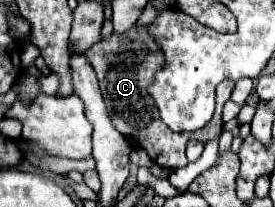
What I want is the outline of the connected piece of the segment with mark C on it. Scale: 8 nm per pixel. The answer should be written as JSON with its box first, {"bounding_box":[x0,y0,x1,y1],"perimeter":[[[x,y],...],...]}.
{"bounding_box":[86,27,234,169],"perimeter":[[[134,27],[126,35],[112,35],[110,39],[98,41],[90,51],[86,51],[86,61],[90,61],[92,69],[98,75],[100,81],[100,91],[104,95],[104,103],[108,107],[110,119],[114,127],[128,139],[134,141],[134,145],[142,147],[156,165],[166,167],[166,169],[178,169],[188,163],[186,159],[186,143],[188,139],[200,139],[200,141],[210,141],[212,137],[220,135],[222,131],[222,107],[230,99],[230,93],[234,89],[234,83],[228,81],[224,91],[216,91],[216,121],[208,123],[204,129],[194,131],[194,133],[174,133],[170,131],[162,119],[156,113],[154,101],[146,95],[146,85],[152,83],[152,77],[158,69],[164,65],[164,55],[160,53],[156,41],[148,35],[146,27]]]}

